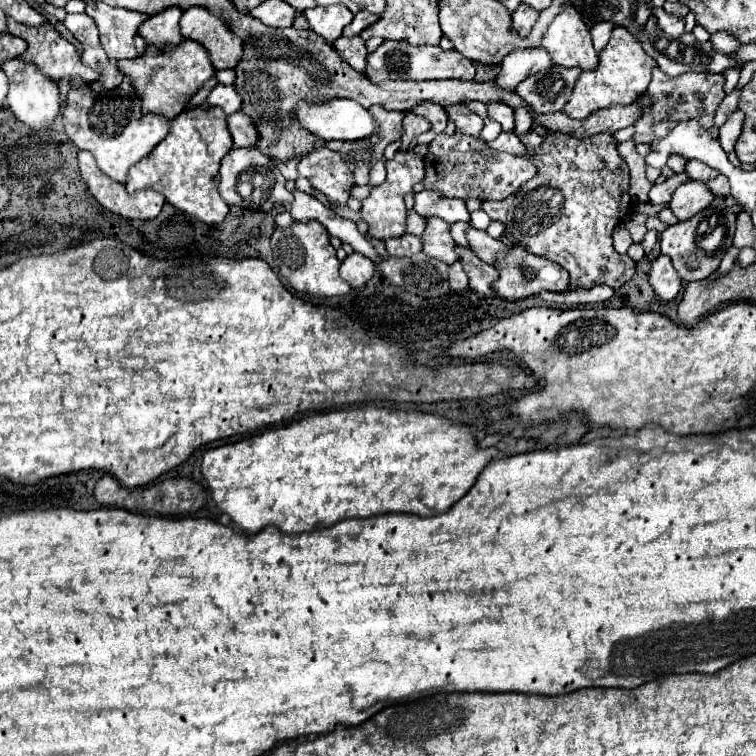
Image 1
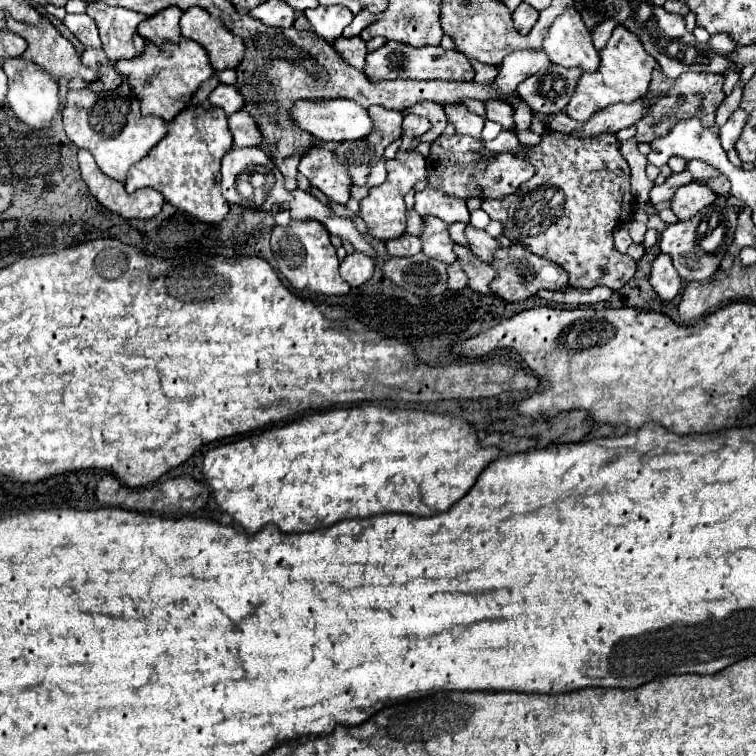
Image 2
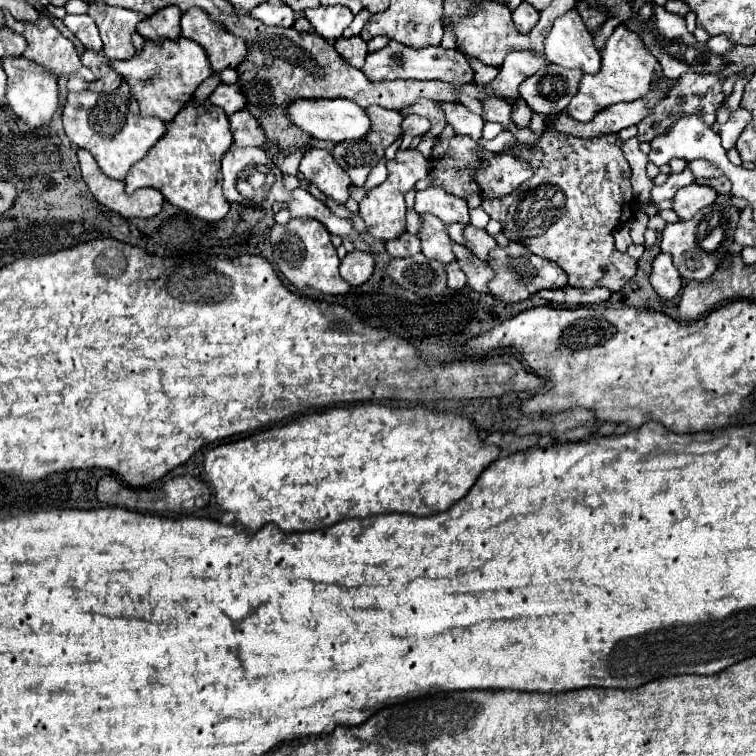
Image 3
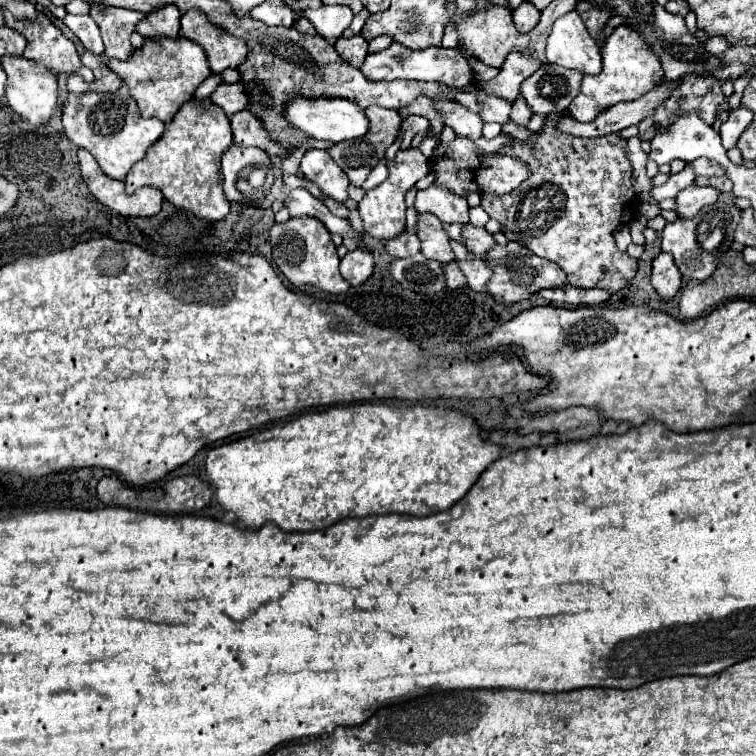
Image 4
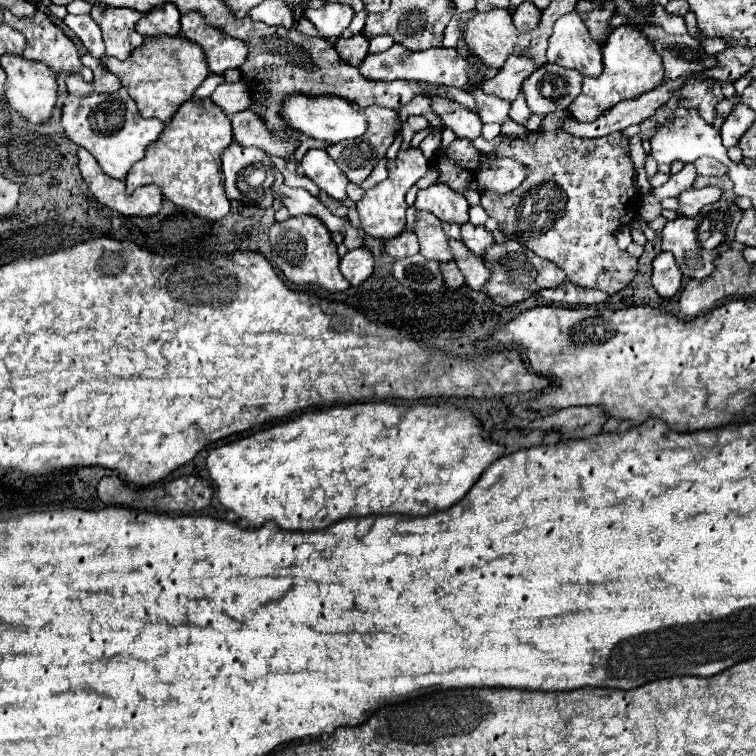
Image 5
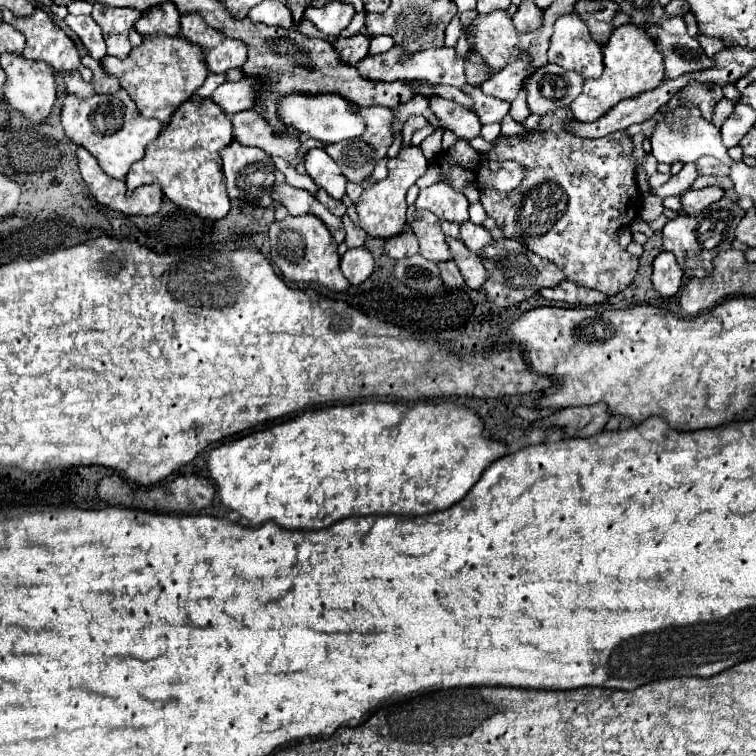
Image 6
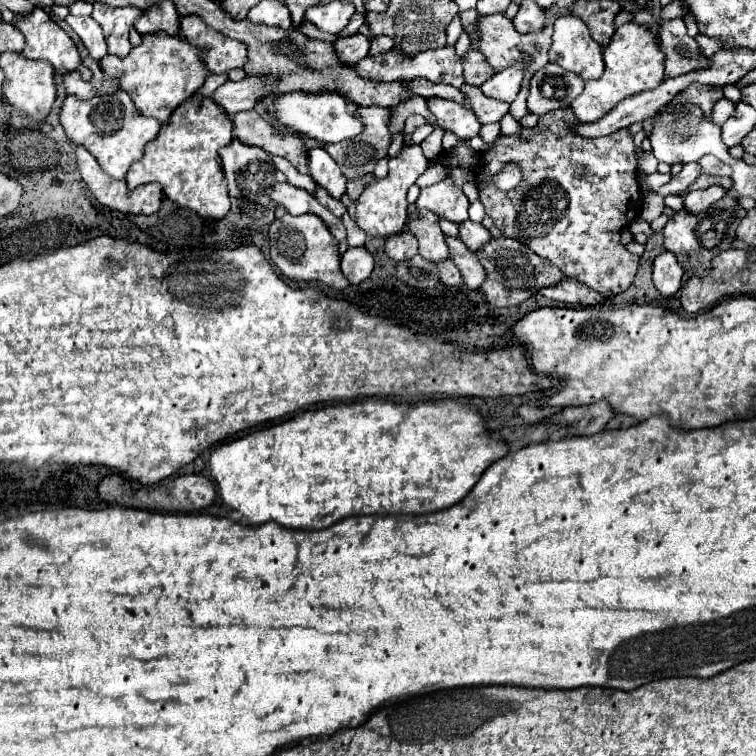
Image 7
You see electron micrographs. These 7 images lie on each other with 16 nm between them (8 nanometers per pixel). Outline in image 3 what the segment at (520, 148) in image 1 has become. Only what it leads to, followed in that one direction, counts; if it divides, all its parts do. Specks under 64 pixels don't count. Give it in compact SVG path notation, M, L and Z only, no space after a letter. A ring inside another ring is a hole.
M502 131L496 138L493 140L485 140L480 138L477 140L477 143L485 150L489 152L499 153L506 148L514 148L517 144L517 139L512 136L511 133L507 131Z

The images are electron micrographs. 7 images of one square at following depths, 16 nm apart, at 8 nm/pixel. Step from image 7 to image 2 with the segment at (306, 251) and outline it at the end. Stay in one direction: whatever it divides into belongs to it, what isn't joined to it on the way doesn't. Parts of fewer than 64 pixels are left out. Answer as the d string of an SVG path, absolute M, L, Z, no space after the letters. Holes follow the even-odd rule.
M292 220L288 226L274 226L270 242L278 270L296 290L312 290L326 296L348 294L350 286L338 274L340 260L336 256L336 248L330 244L330 234L320 222Z

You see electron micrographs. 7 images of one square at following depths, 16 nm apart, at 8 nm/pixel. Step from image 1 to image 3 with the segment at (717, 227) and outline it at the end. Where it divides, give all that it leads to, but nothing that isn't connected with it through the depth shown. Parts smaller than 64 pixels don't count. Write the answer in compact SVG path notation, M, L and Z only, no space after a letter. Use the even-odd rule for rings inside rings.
M716 202L692 220L678 220L674 224L666 224L662 232L662 252L668 252L674 256L676 268L680 270L684 280L706 280L714 274L714 270L720 264L720 258L728 252L732 240L734 240L734 230L740 218L740 210L728 202Z

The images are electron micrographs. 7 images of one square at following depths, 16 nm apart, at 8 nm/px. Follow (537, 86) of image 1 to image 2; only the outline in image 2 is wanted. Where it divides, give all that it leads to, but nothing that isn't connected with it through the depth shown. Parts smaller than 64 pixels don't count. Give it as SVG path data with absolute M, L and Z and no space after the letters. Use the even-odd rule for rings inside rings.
M552 64L544 72L536 72L518 86L518 96L536 112L562 112L572 98L582 72L578 68L562 68Z

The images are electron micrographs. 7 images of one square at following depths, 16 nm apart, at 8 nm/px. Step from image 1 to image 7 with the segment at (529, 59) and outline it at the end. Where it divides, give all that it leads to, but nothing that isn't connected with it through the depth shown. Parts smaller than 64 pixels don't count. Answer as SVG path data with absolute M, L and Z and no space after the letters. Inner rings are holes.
M518 64L518 66L510 66L506 68L504 72L496 72L490 80L486 80L480 90L490 96L490 98L496 98L500 102L512 102L520 90L520 82L522 82L522 76L524 76L524 66Z

